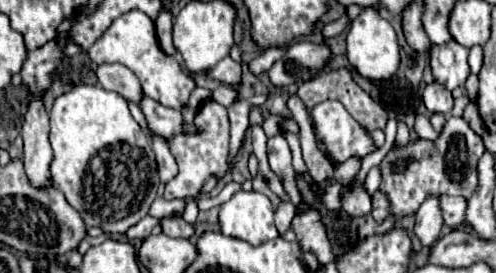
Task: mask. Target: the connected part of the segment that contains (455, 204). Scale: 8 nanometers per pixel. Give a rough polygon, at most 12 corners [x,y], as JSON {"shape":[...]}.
{"shape":[[441,196],[445,224],[459,228],[465,222],[467,200]]}

